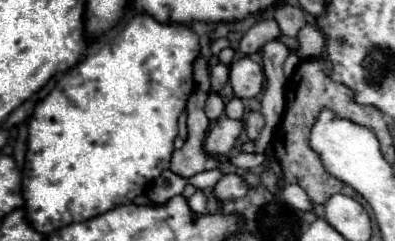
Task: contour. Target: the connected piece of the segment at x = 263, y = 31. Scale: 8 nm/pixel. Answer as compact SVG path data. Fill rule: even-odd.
M261 19L257 21L241 39L239 43L239 51L245 53L245 55L251 55L251 53L257 53L267 41L279 37L279 27L273 19Z

